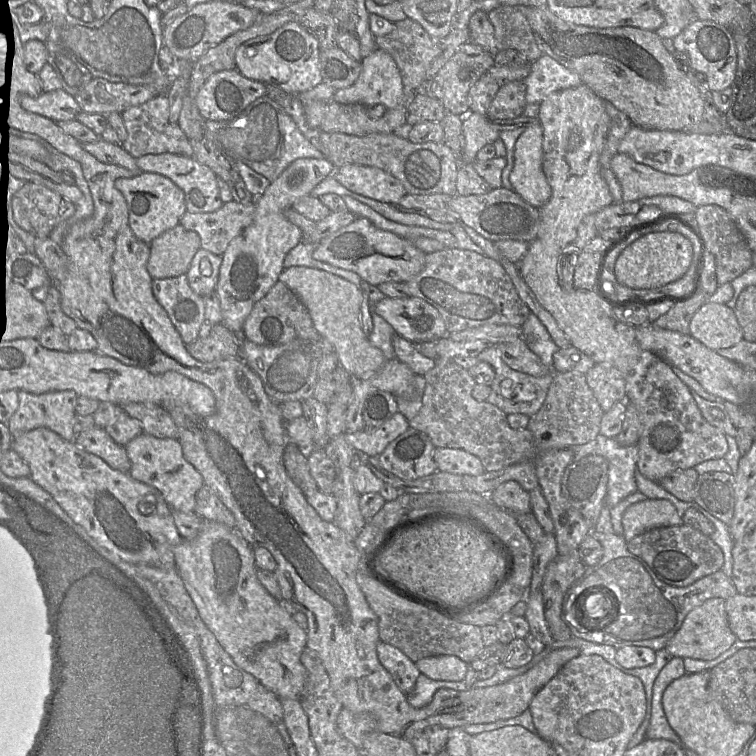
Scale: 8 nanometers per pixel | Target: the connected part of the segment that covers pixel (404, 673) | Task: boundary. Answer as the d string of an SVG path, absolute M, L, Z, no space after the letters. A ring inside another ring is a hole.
M383 641L378 642L376 650L380 663L391 674L398 688L406 695L411 694L420 675L415 663L398 648Z

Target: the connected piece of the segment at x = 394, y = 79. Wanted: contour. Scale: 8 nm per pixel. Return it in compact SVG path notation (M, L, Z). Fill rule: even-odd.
M377 48L363 58L357 81L336 90L333 100L340 104L361 104L367 107L382 104L387 109L402 102L405 90L400 70L386 51Z

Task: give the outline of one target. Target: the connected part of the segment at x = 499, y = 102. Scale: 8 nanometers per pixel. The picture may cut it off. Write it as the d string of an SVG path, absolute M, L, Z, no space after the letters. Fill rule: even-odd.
M522 81L502 84L486 114L489 120L515 119L522 116L526 101L526 86Z

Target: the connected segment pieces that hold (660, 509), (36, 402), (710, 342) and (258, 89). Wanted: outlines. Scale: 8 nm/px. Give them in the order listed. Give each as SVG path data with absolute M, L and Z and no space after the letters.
M646 499L630 505L622 516L622 537L629 541L648 530L683 524L674 505L665 499Z
M63 390L31 394L20 391L17 392L17 398L18 408L9 424L9 431L14 439L27 431L45 427L65 440L74 440L76 392Z
M710 301L705 302L693 315L689 335L714 351L730 348L743 340L734 309Z
M237 69L213 74L196 96L196 105L205 120L227 121L237 117L247 106L267 95L267 85L243 76Z

